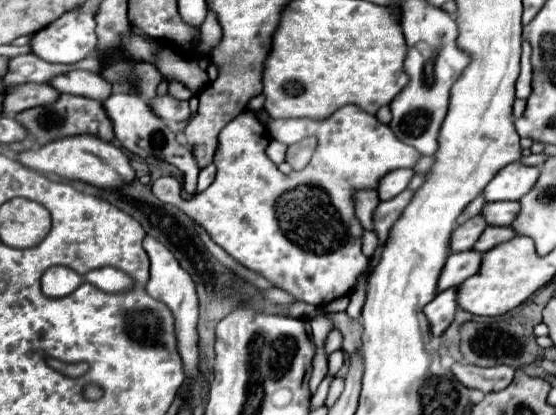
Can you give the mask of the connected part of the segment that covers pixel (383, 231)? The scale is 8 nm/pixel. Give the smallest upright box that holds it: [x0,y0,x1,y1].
[375,189,413,245]

